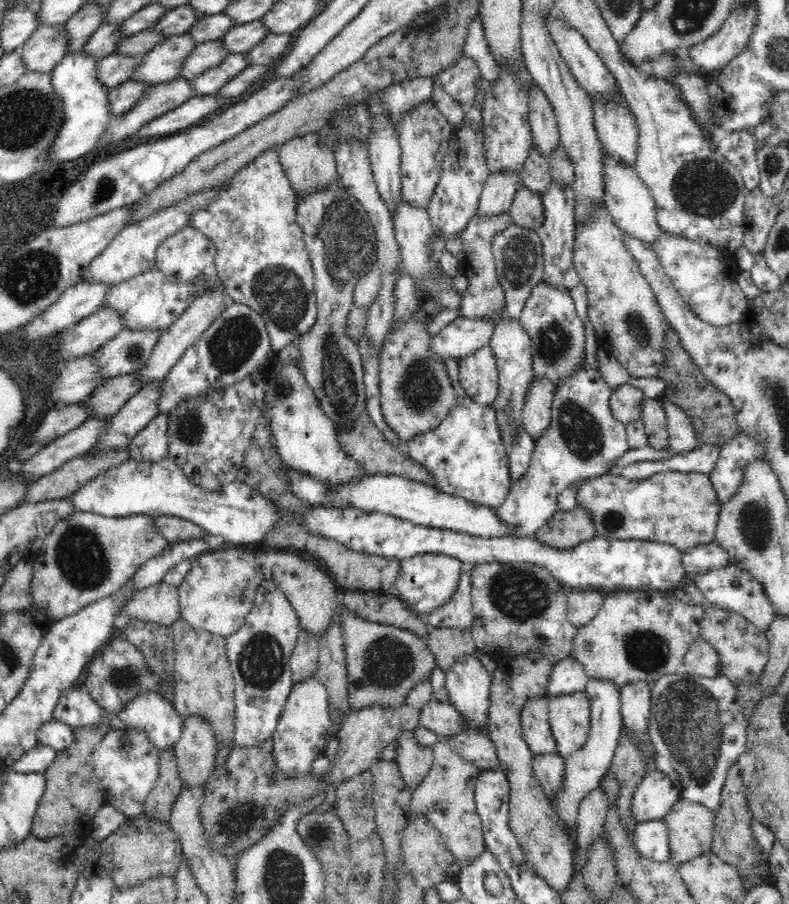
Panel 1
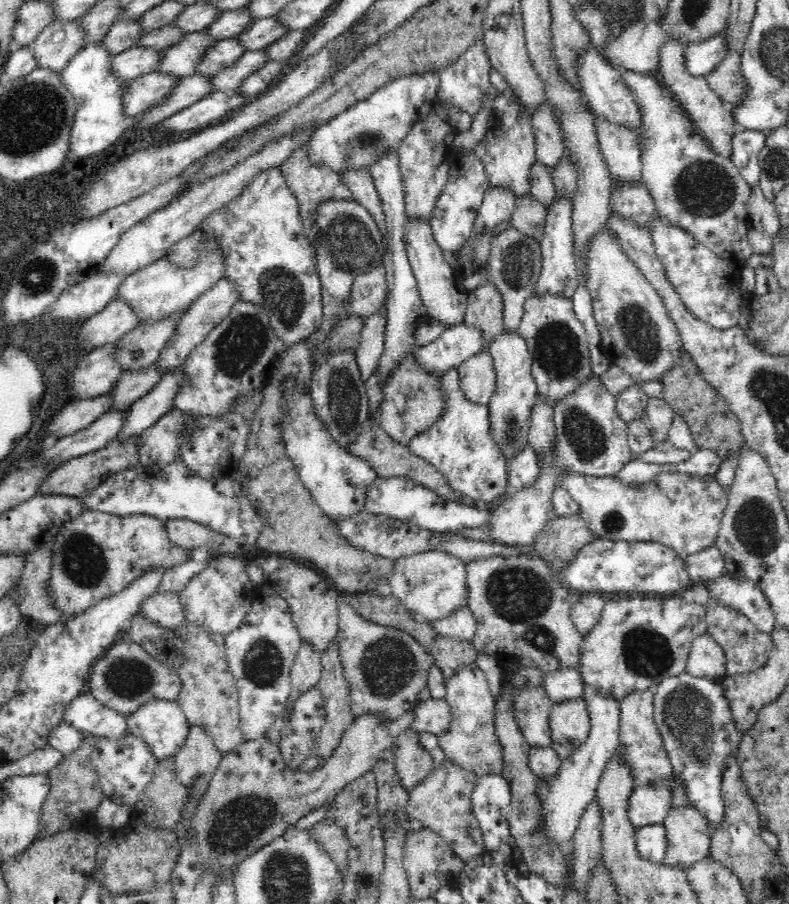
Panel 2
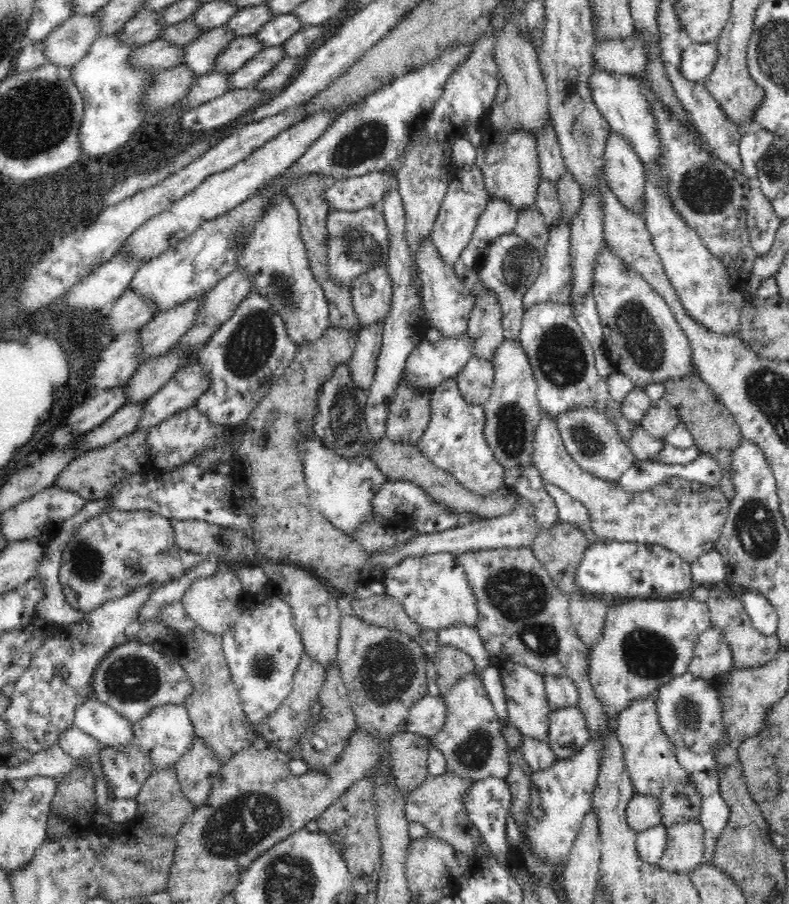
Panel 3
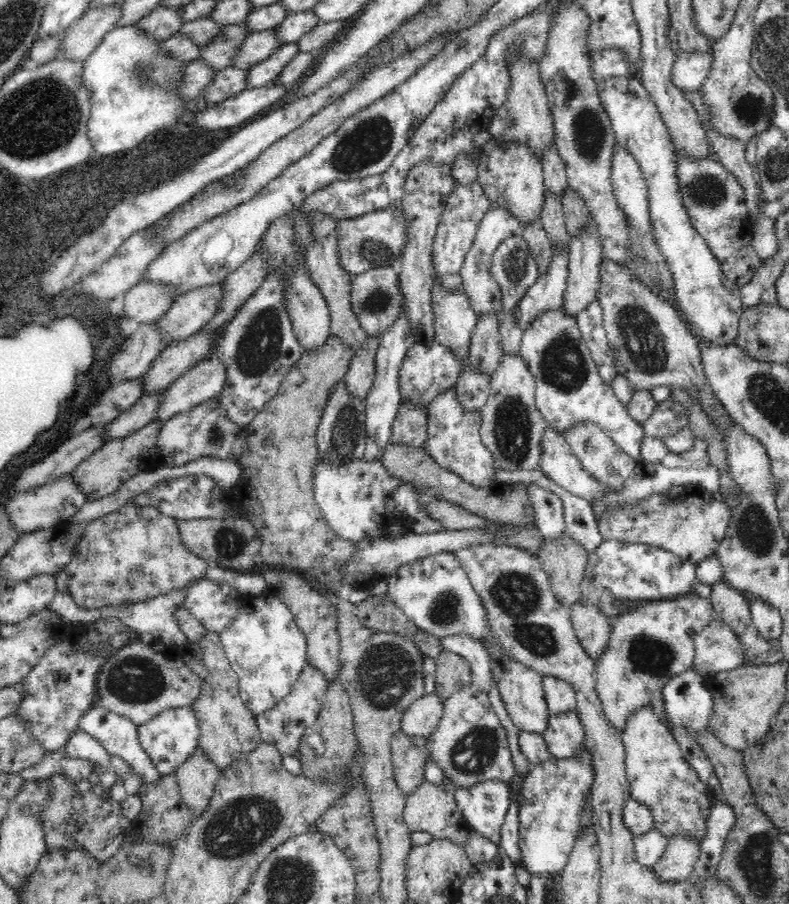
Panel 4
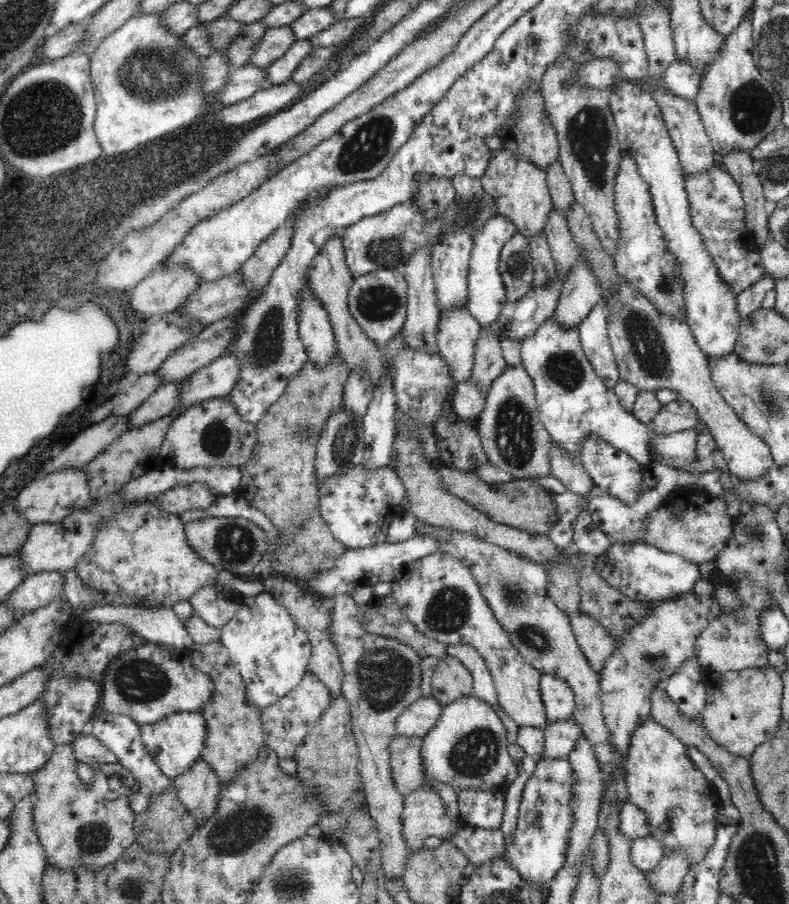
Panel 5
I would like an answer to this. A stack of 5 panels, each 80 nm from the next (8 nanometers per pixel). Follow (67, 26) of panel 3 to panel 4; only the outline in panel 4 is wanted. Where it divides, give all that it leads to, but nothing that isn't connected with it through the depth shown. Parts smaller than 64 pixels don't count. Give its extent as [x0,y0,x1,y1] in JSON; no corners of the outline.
[57,3,122,61]

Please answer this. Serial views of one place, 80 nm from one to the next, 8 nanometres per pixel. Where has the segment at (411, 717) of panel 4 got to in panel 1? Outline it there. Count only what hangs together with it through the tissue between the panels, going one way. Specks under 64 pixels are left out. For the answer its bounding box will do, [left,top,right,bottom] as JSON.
[418,699,468,738]

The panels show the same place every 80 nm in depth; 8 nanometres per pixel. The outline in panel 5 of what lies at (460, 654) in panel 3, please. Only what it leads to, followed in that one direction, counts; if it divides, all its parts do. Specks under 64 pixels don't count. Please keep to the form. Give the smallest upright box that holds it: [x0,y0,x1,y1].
[432,655,473,708]

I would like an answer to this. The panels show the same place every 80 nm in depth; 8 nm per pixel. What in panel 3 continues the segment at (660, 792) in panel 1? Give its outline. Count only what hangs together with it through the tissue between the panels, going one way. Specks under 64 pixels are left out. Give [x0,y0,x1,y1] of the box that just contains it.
[626,793,662,832]

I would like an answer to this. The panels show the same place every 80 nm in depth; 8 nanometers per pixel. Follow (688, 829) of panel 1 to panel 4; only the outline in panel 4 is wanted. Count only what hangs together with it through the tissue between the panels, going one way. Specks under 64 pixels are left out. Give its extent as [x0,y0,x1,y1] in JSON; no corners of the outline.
[653,835,701,882]

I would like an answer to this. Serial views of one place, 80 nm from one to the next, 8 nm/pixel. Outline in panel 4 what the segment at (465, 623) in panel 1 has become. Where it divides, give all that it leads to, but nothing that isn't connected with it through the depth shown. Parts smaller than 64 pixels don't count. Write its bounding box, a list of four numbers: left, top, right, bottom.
[441,633,492,693]

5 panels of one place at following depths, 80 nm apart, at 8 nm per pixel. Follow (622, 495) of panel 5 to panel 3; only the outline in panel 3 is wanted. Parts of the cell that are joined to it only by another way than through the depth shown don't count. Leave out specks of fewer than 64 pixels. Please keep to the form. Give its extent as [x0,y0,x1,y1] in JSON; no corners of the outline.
[557,406,635,482]

